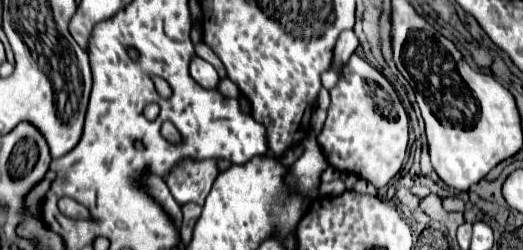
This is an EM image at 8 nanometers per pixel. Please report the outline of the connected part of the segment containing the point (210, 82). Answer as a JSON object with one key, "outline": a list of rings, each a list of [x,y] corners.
{"outline":[[[194,57],[192,59],[190,75],[196,79],[198,85],[204,85],[204,89],[208,89],[208,87],[210,89],[216,89],[218,83],[220,83],[220,77],[218,77],[216,69],[210,63],[206,63],[204,59],[200,59],[200,57]]]}

